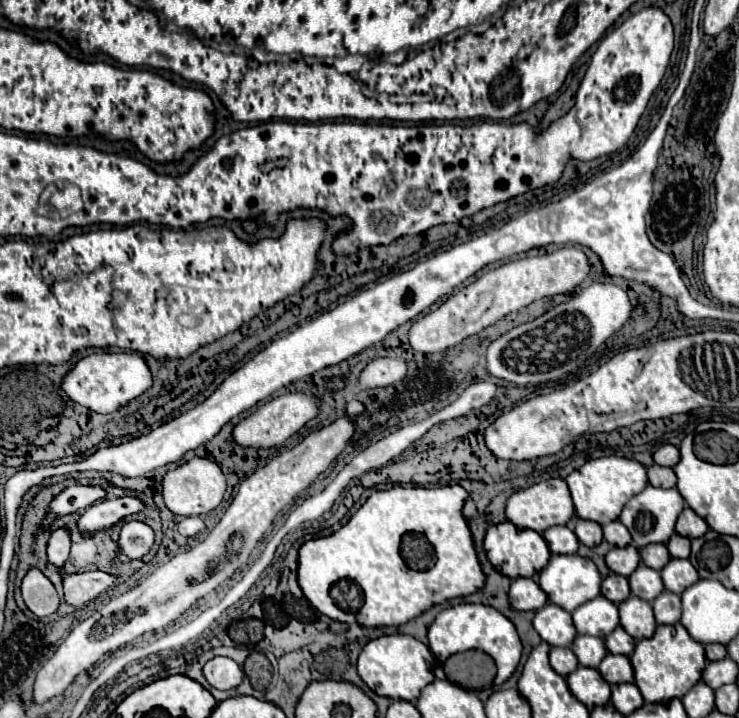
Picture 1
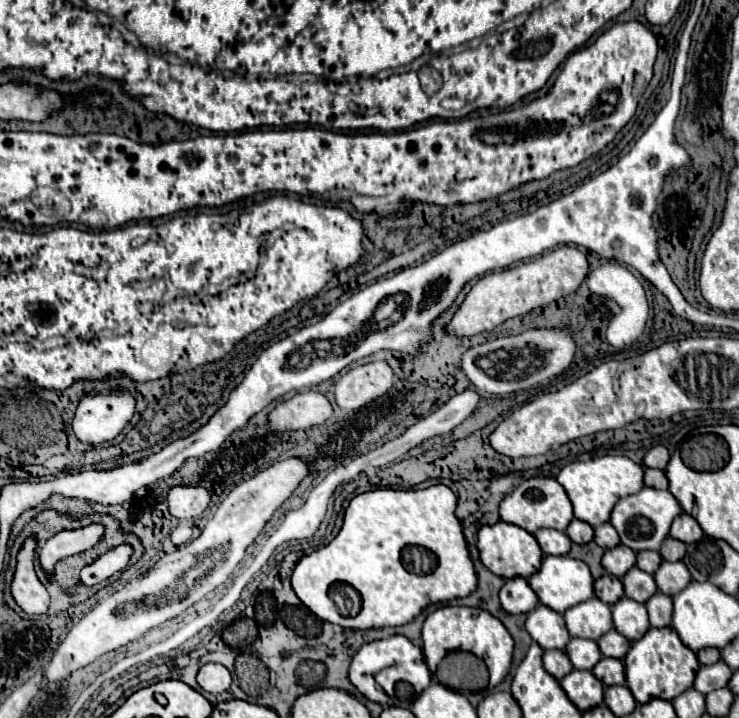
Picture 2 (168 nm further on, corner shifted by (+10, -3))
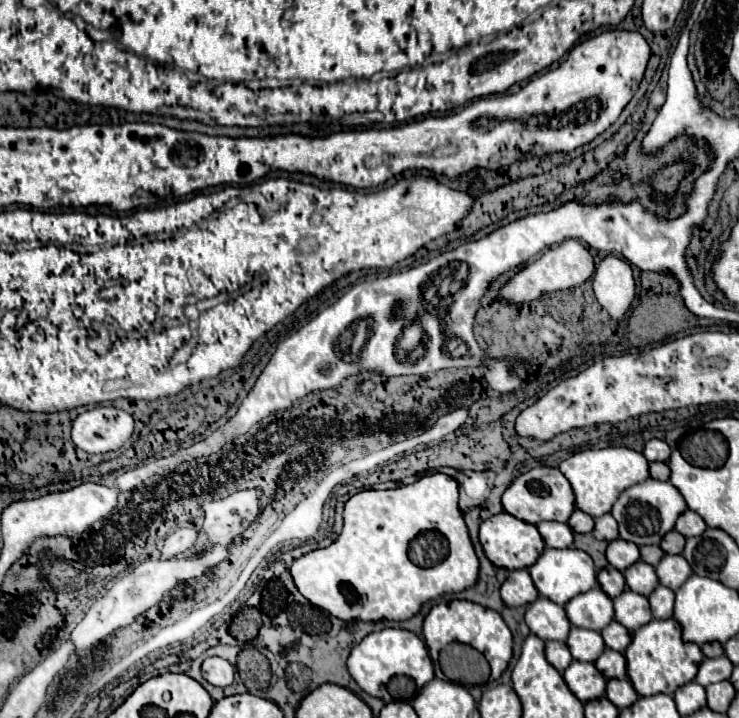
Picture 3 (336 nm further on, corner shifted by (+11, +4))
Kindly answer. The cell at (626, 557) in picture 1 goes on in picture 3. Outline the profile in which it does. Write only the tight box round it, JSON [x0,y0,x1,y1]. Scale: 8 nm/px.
[606,538,640,570]

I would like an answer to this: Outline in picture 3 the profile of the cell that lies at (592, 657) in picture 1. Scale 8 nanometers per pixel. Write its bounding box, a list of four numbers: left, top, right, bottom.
[566,628,604,662]

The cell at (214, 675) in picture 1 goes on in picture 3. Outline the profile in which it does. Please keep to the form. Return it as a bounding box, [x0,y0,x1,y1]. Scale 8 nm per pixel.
[202,656,234,688]

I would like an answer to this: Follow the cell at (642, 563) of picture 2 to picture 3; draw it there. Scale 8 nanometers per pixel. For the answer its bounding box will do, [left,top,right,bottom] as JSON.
[640,546,664,566]

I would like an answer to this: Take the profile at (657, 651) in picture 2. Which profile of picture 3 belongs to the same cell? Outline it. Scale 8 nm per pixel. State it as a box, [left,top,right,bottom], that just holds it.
[624,618,704,696]

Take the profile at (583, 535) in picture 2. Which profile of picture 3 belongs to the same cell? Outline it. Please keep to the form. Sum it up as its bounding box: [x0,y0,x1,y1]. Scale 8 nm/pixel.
[568,510,594,534]

